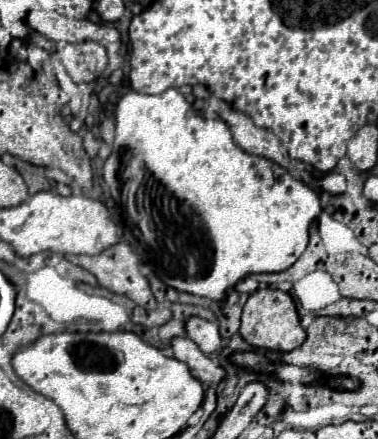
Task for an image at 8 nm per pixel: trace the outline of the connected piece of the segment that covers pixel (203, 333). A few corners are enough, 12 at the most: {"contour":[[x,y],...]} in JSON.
{"contour":[[197,315],[183,321],[185,335],[203,353],[215,353],[221,337],[215,321]]}

